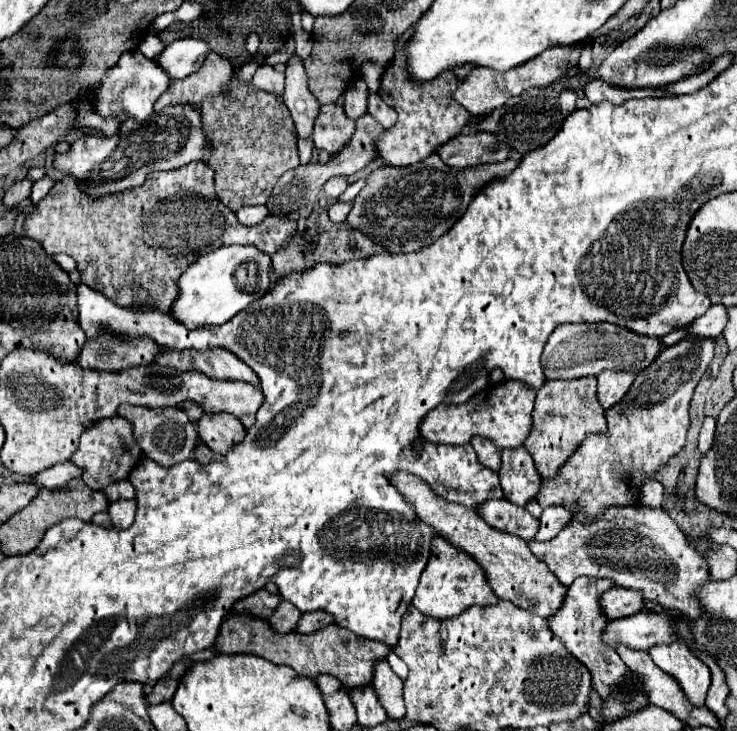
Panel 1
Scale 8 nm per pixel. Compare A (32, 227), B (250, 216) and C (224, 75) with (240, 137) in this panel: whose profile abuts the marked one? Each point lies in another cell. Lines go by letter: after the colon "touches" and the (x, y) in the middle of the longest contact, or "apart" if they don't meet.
A: touches (214, 187)
B: touches (249, 205)
C: touches (218, 95)

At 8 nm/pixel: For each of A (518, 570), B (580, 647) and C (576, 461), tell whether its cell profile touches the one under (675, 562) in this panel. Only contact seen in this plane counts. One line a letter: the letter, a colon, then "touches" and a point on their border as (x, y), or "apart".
A: touches (545, 565)
B: touches (592, 576)
C: touches (605, 510)

